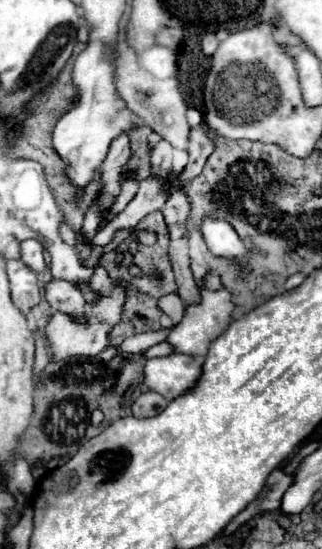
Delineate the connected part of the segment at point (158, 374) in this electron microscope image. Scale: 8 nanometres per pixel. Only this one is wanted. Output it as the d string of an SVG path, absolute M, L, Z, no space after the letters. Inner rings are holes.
M171 353L167 357L147 359L143 367L143 383L167 397L169 401L191 389L201 375L201 365L183 353Z

